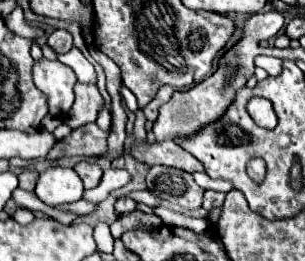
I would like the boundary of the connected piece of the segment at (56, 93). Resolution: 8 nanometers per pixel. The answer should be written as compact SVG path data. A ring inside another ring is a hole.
M41 58L33 64L33 82L47 96L51 116L65 118L75 100L75 72L59 60Z

